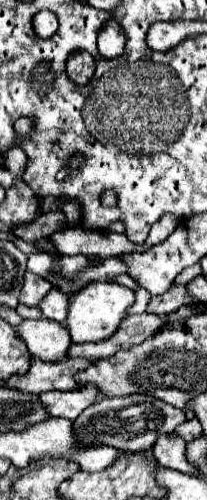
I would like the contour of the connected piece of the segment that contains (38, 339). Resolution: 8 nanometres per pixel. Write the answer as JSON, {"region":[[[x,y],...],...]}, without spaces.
{"region":[[[26,319],[22,321],[18,331],[34,357],[50,363],[66,361],[70,357],[68,351],[72,339],[68,329],[64,329],[64,325],[50,319],[38,319],[38,321]]]}

